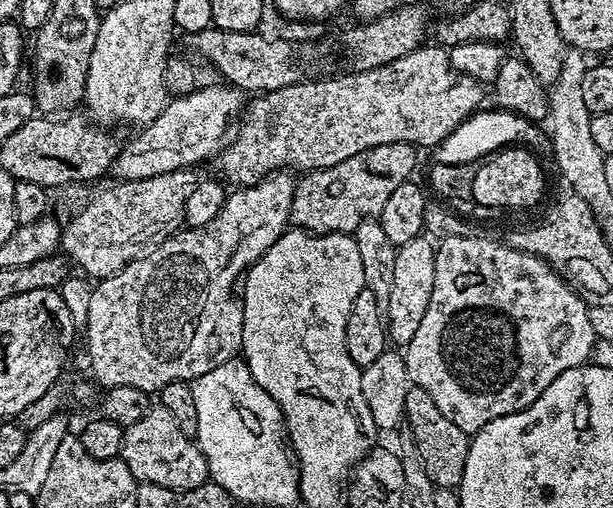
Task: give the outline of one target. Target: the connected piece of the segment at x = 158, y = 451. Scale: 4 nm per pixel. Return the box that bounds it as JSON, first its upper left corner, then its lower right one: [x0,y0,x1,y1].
[119,406,209,492]

